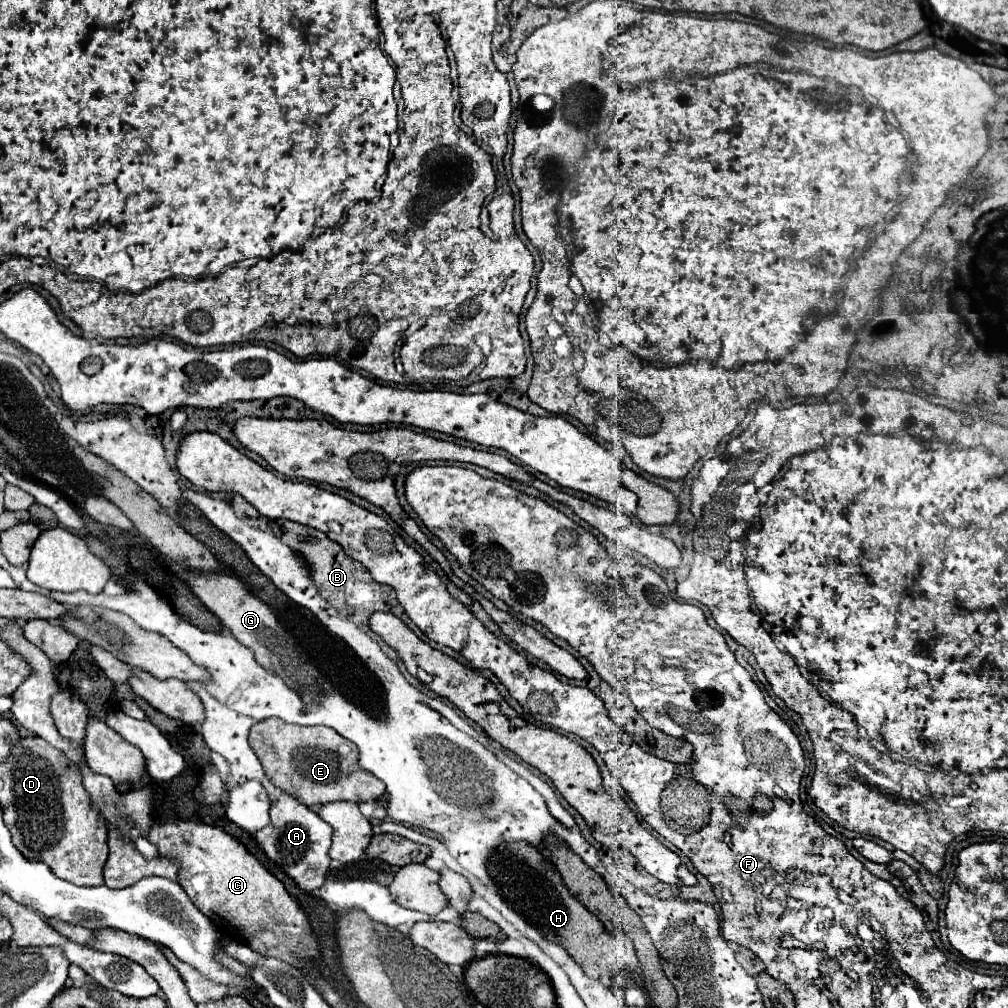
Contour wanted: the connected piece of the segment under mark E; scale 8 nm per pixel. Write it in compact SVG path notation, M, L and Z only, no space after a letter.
M266 718L252 726L250 746L270 782L286 794L296 794L296 798L308 808L334 800L376 800L384 794L384 782L358 768L356 746L332 728L298 726L286 724L278 718Z

